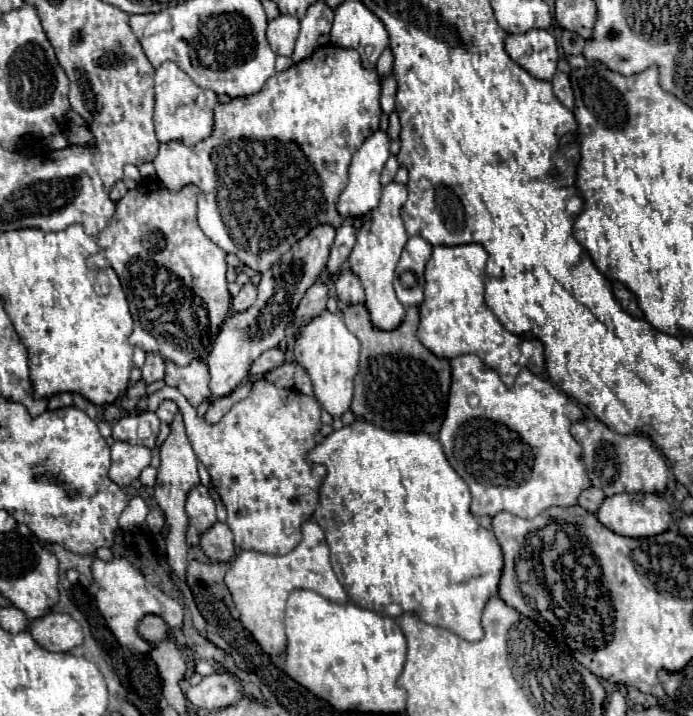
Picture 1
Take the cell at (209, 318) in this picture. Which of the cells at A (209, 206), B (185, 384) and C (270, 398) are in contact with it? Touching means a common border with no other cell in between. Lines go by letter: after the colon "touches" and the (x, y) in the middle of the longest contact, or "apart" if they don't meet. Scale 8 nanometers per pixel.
A: touches (196, 212)
B: touches (180, 365)
C: apart

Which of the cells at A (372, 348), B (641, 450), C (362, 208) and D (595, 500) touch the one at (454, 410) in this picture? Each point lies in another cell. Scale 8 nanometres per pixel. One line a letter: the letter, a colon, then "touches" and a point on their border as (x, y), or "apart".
A: touches (447, 398)
B: touches (581, 449)
C: apart
D: touches (581, 493)

